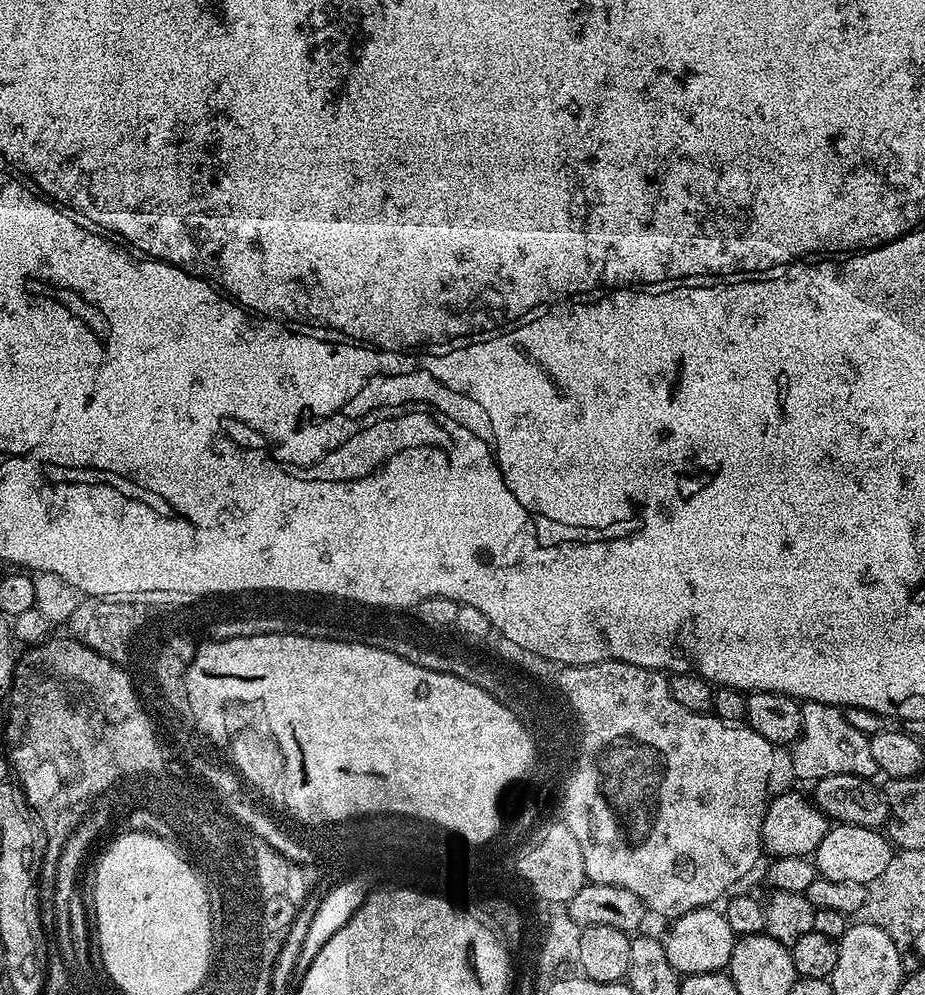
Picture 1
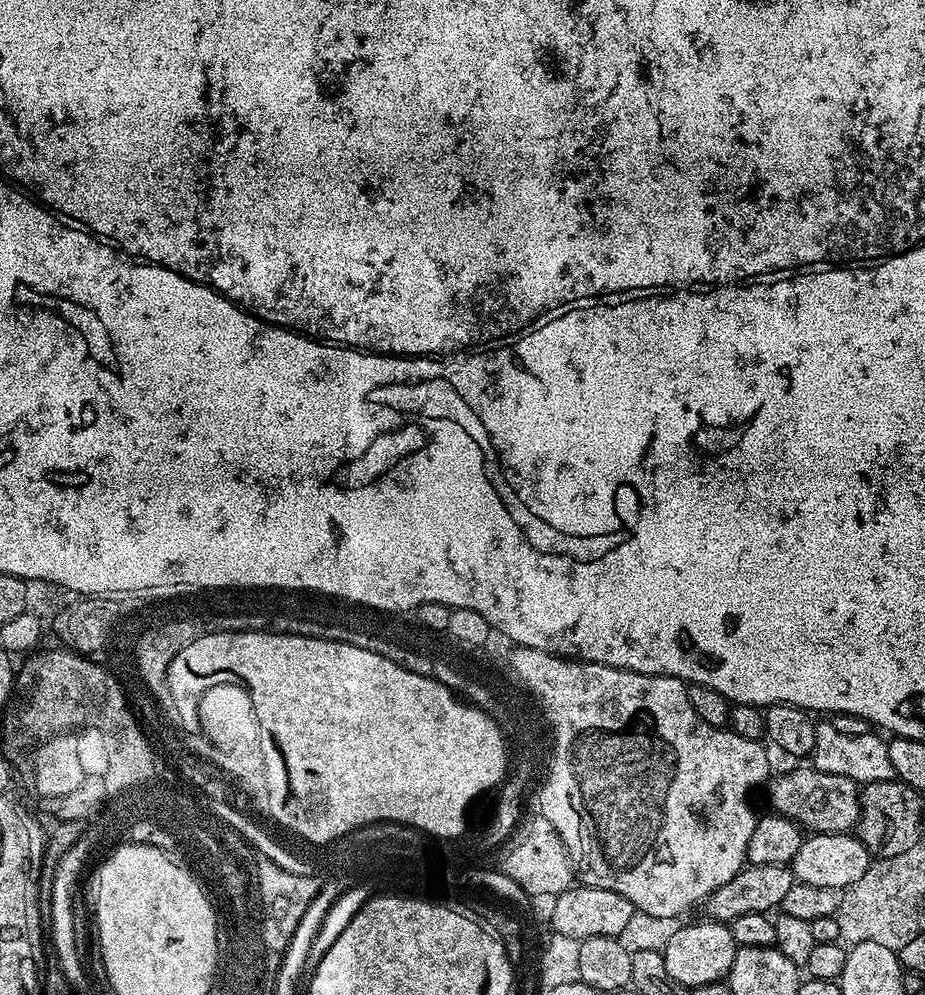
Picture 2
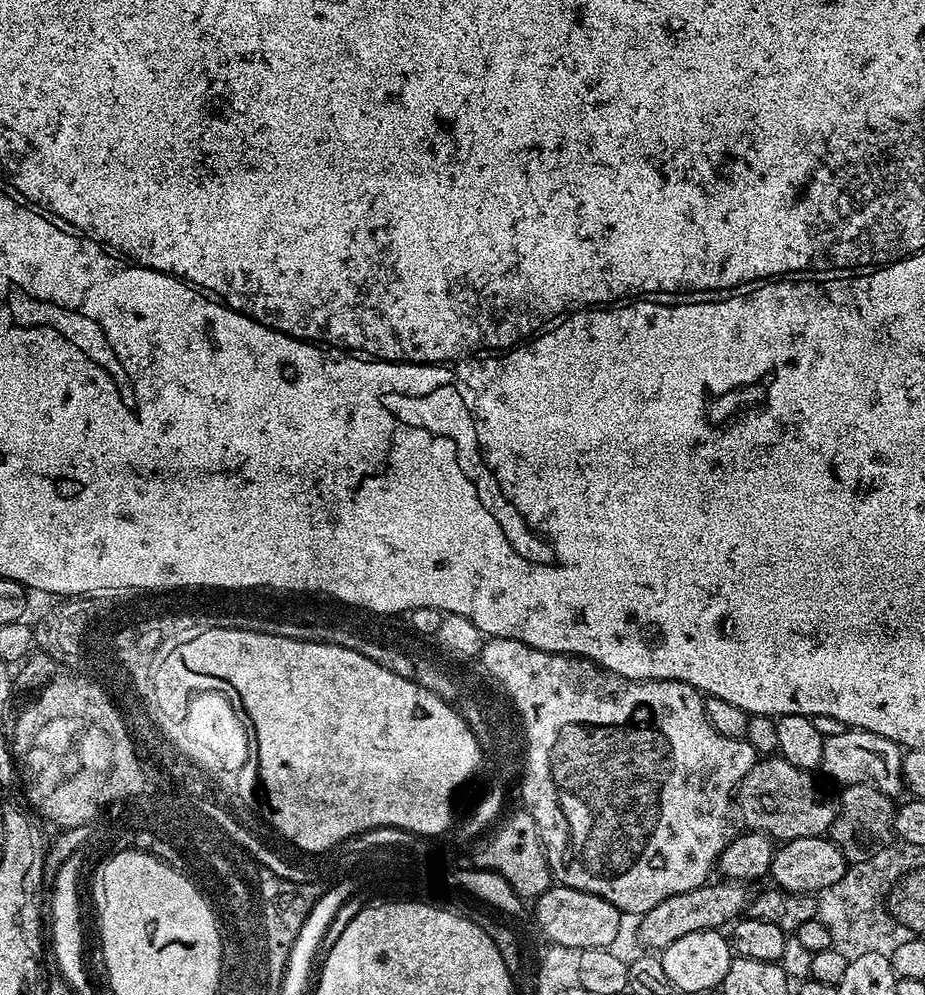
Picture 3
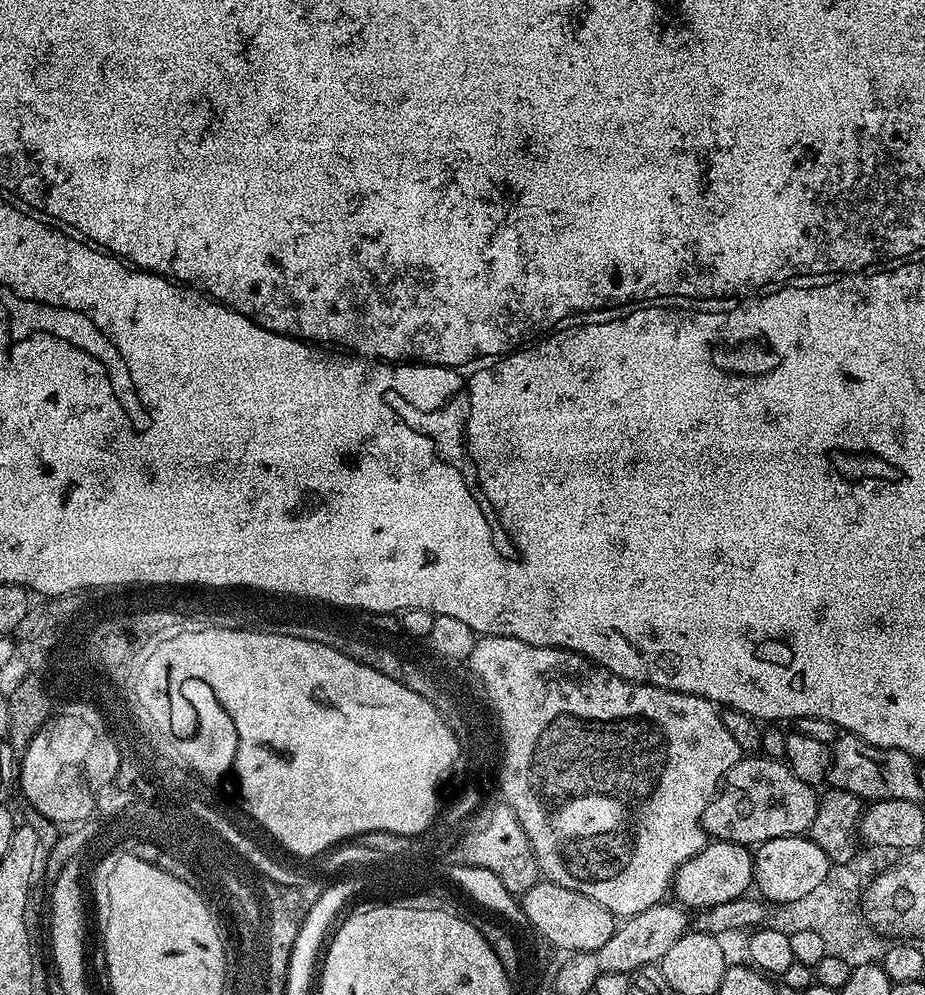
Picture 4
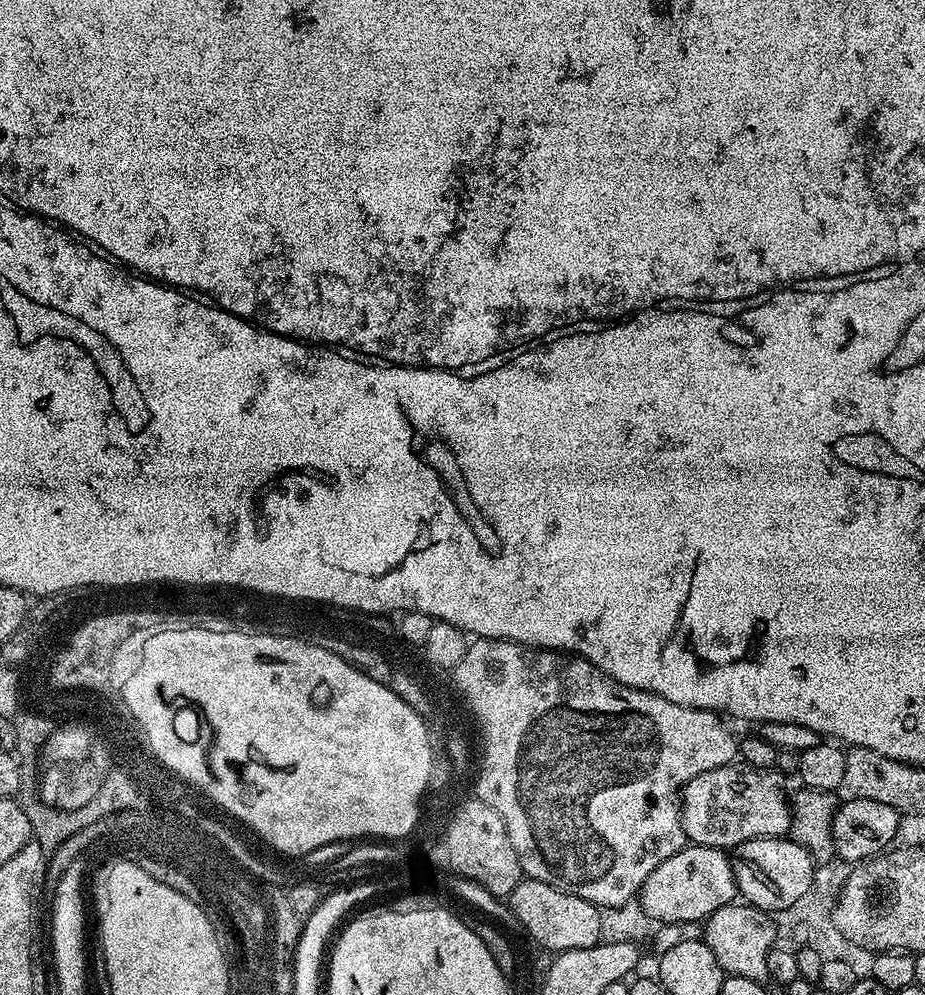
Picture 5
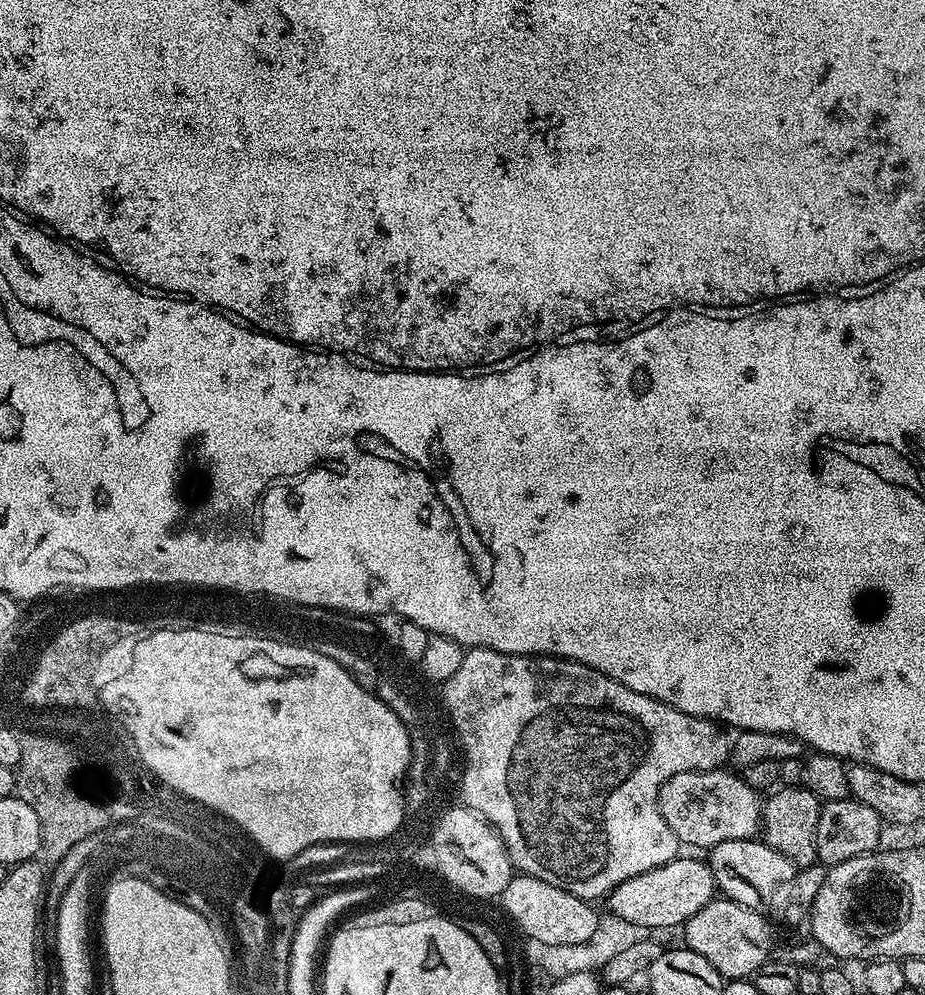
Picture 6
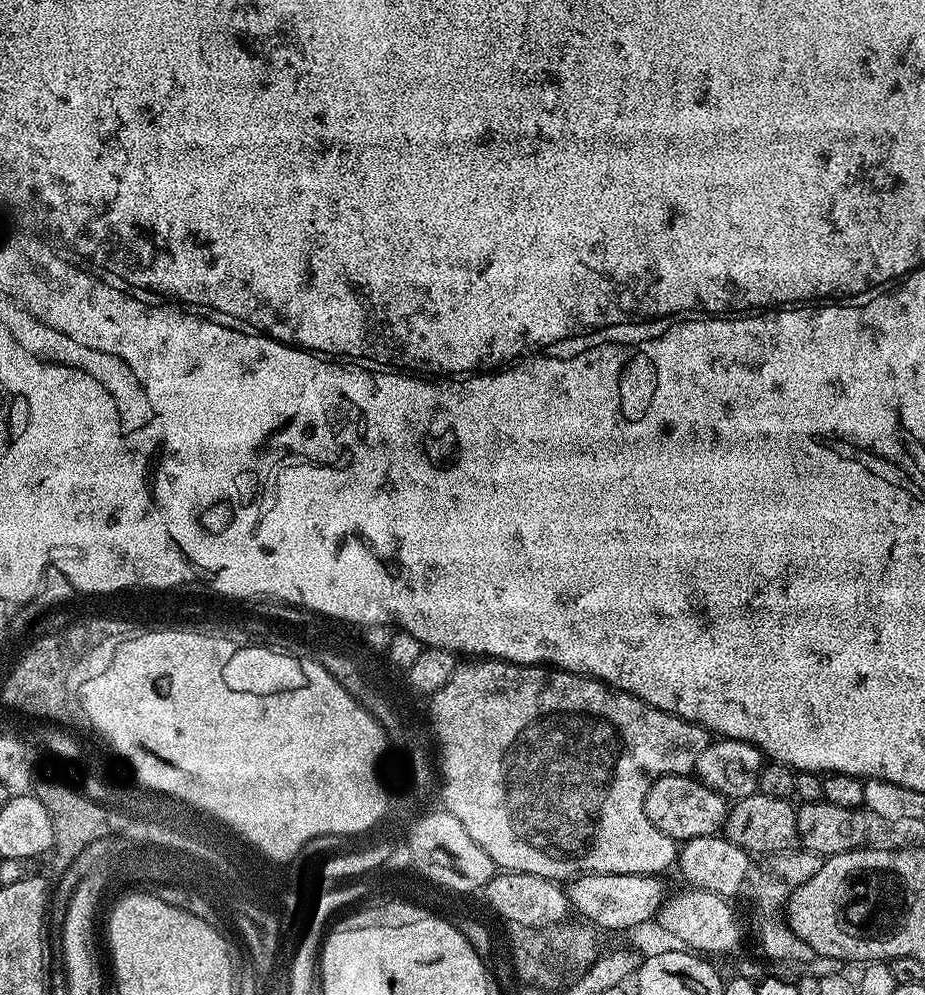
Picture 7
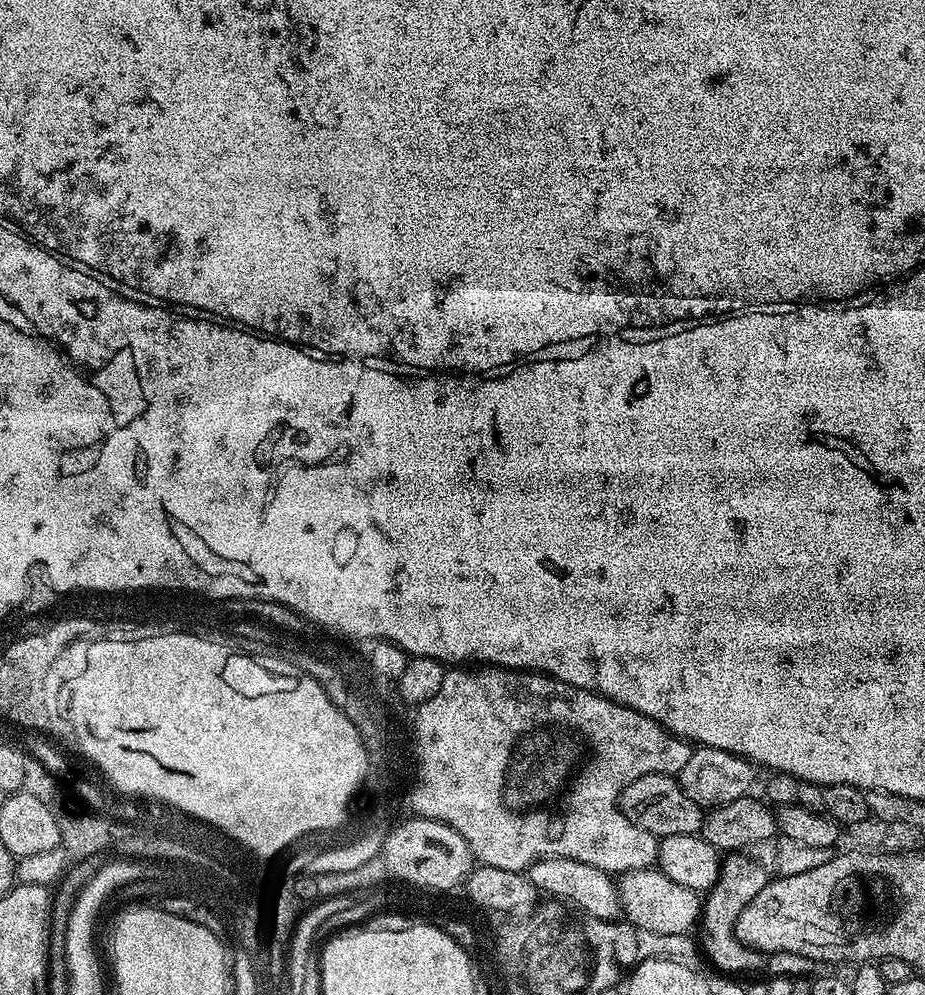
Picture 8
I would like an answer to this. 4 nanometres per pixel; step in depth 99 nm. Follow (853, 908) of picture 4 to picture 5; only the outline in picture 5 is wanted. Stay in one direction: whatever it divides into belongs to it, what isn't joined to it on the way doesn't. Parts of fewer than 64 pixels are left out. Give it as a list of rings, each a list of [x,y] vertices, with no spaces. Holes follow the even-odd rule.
[[[829,862],[821,864],[812,875],[812,885],[794,906],[786,906],[786,910],[775,913],[776,921],[776,944],[782,948],[797,949],[811,946],[825,958],[841,960],[853,968],[857,978],[868,978],[872,974],[873,953],[868,949],[850,942],[834,926],[832,921],[832,911],[836,909],[836,900],[840,896],[840,891],[844,888],[844,883],[850,871],[849,865],[844,862]]]

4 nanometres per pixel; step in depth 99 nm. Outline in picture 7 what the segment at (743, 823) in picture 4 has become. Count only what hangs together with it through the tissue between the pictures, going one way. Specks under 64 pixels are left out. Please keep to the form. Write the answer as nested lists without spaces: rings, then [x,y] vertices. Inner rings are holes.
[[[691,775],[663,776],[650,786],[644,809],[646,818],[650,818],[650,822],[654,822],[658,830],[662,830],[662,834],[666,834],[674,841],[683,842],[717,835],[724,827],[724,819],[728,817],[730,804],[722,794],[710,790]]]

